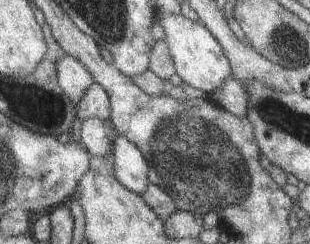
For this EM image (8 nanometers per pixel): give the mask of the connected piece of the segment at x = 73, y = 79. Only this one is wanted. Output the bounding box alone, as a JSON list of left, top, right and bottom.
[57,56,93,106]

